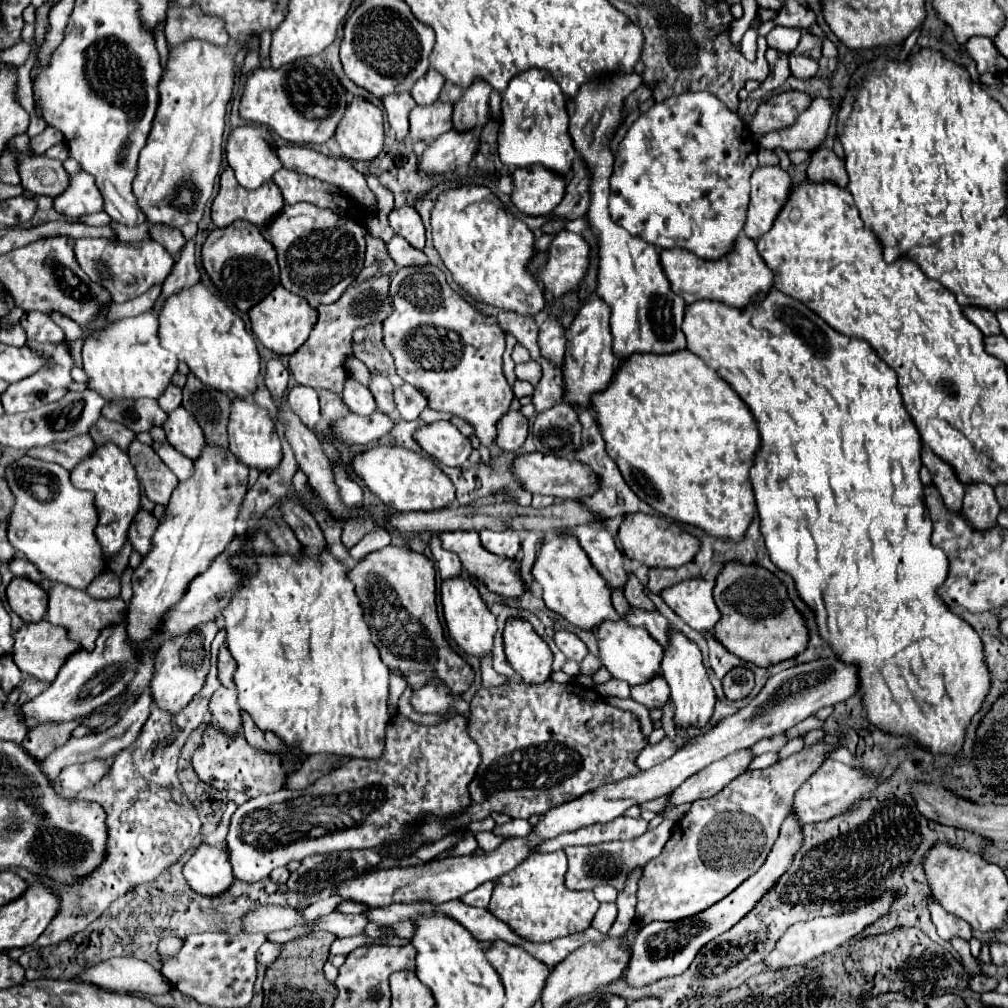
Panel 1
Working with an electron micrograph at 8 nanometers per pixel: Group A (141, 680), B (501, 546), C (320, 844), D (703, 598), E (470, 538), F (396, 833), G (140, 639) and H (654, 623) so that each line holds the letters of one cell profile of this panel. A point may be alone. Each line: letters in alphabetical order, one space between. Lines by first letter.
A G
B
C F
D
E
H

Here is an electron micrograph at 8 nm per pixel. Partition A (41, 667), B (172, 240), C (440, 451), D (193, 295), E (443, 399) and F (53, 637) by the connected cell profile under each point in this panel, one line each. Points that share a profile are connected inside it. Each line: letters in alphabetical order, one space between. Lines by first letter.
A F
B
C
D
E

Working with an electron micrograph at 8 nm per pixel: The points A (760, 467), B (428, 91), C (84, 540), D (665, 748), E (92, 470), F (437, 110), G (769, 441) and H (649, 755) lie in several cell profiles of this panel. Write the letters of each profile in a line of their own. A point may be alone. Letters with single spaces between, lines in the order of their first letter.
A G
B
C
D H
E
F

